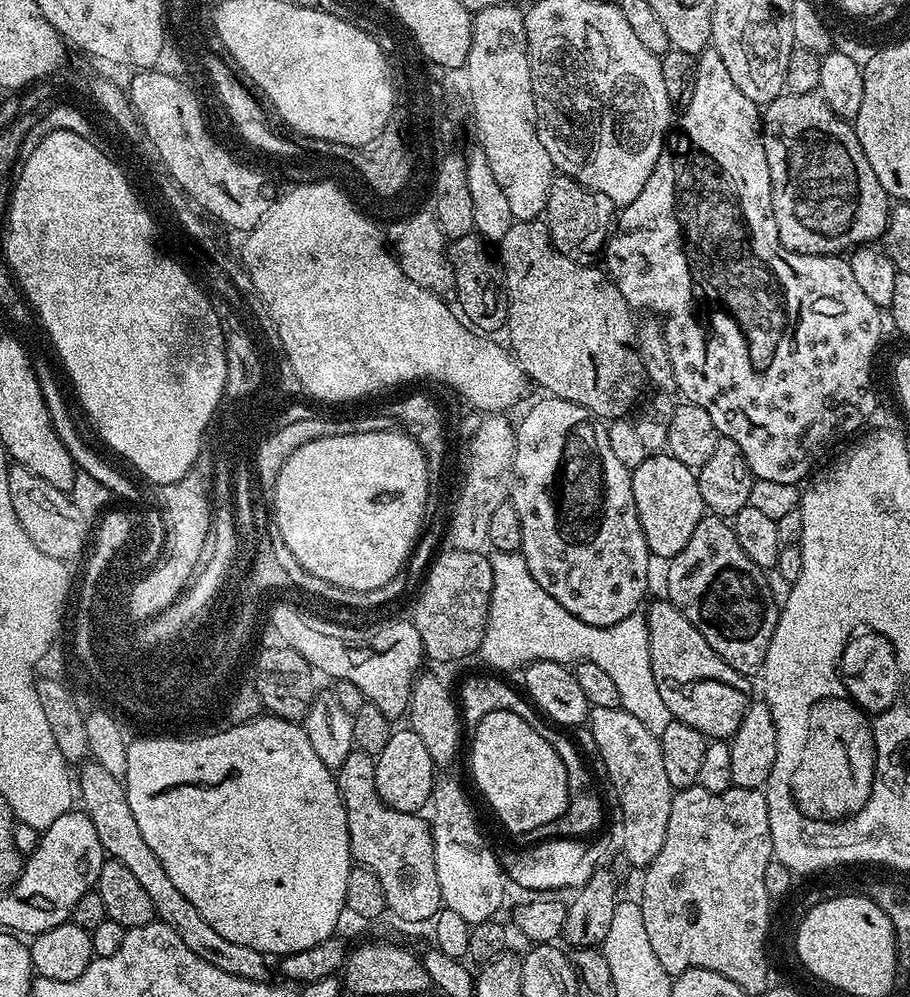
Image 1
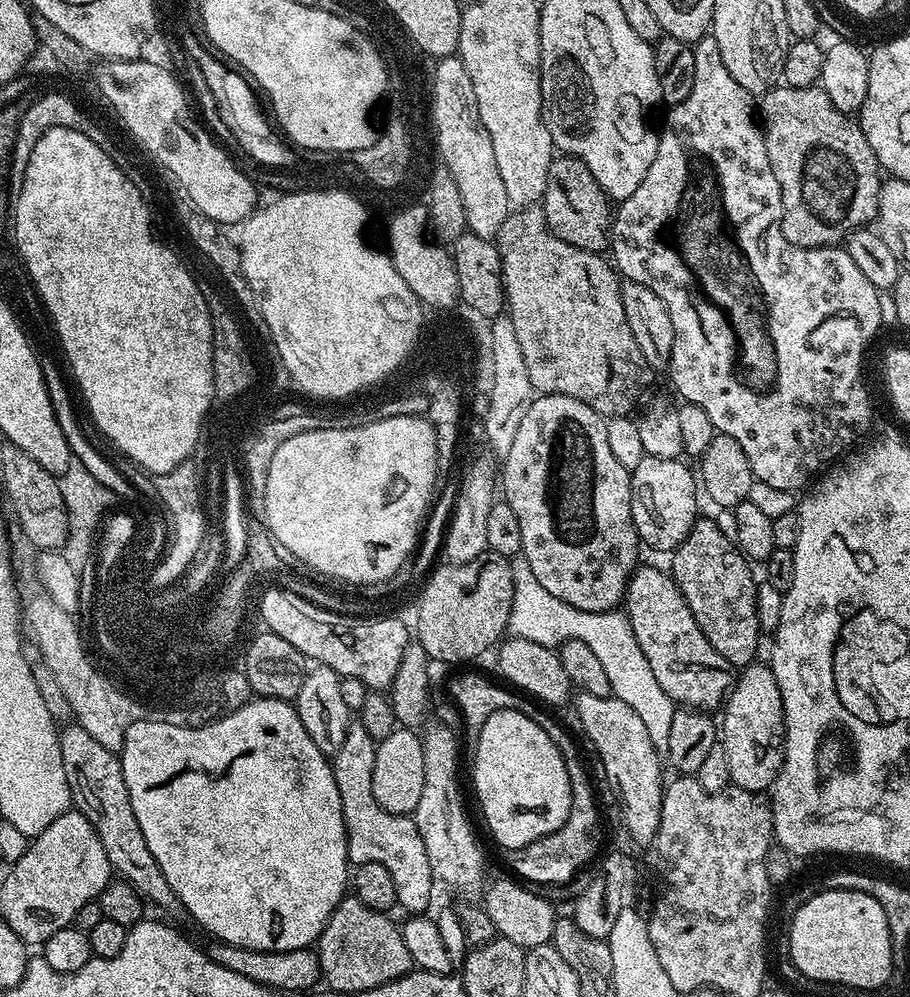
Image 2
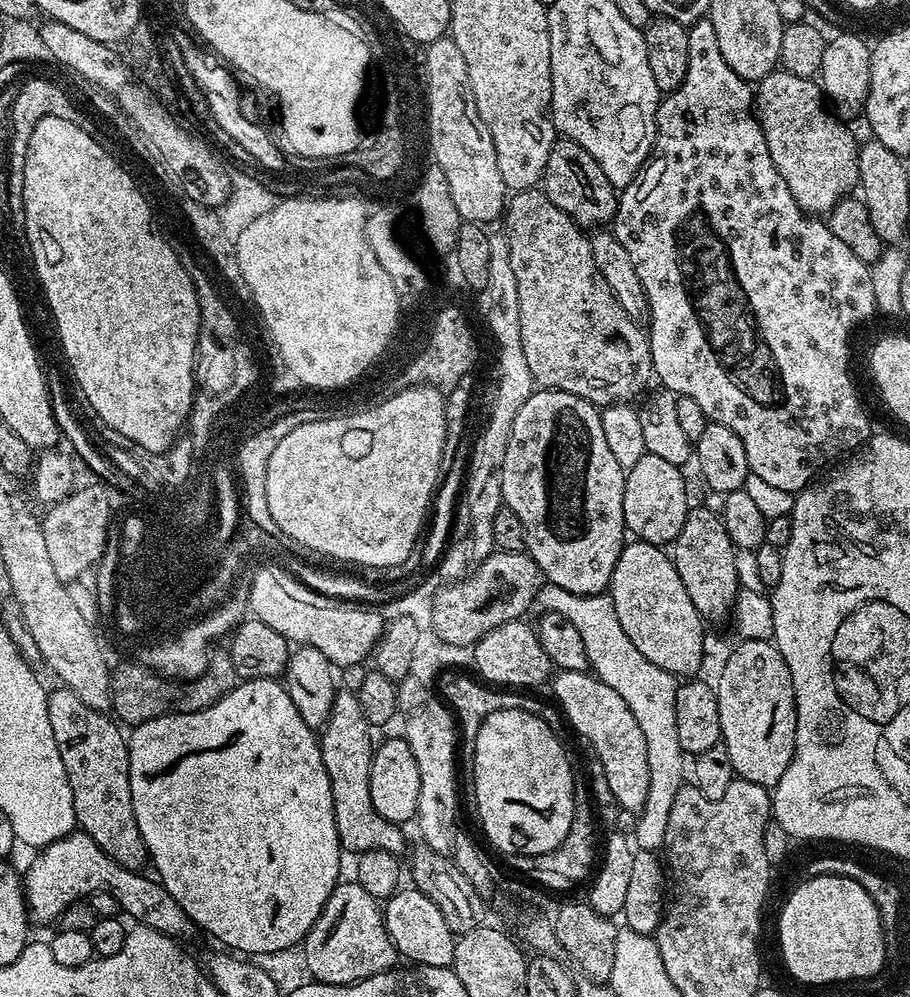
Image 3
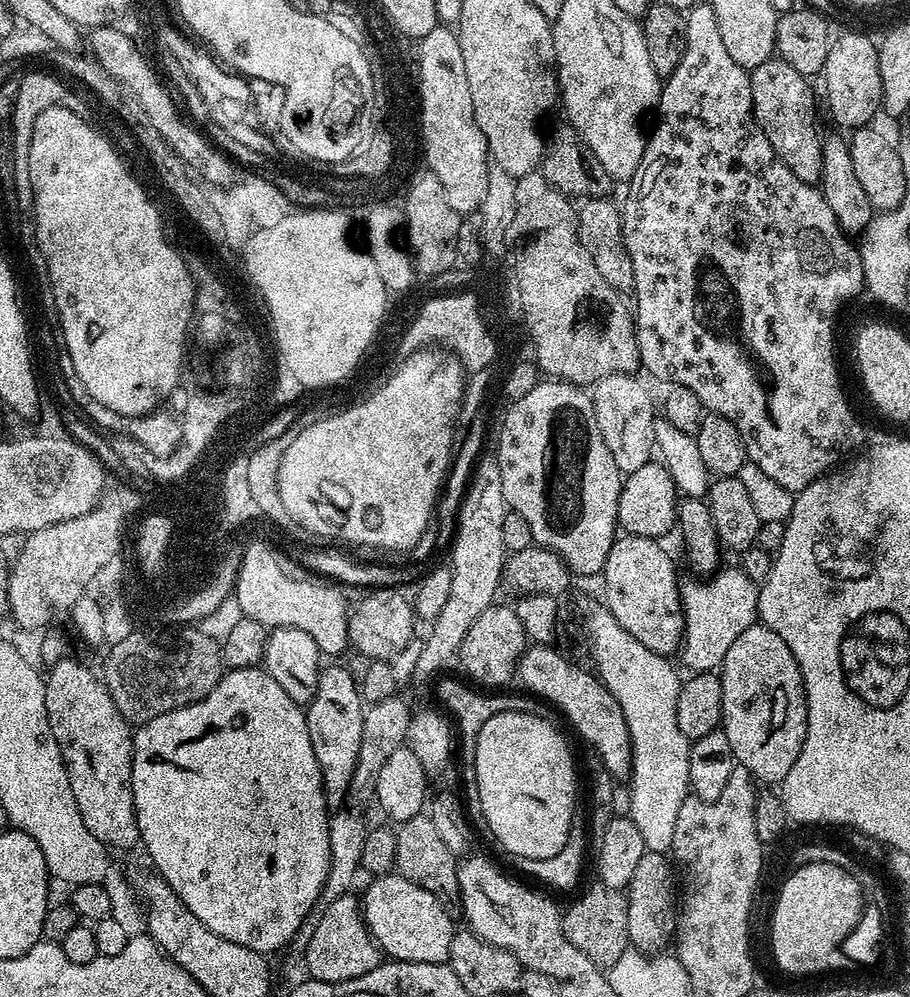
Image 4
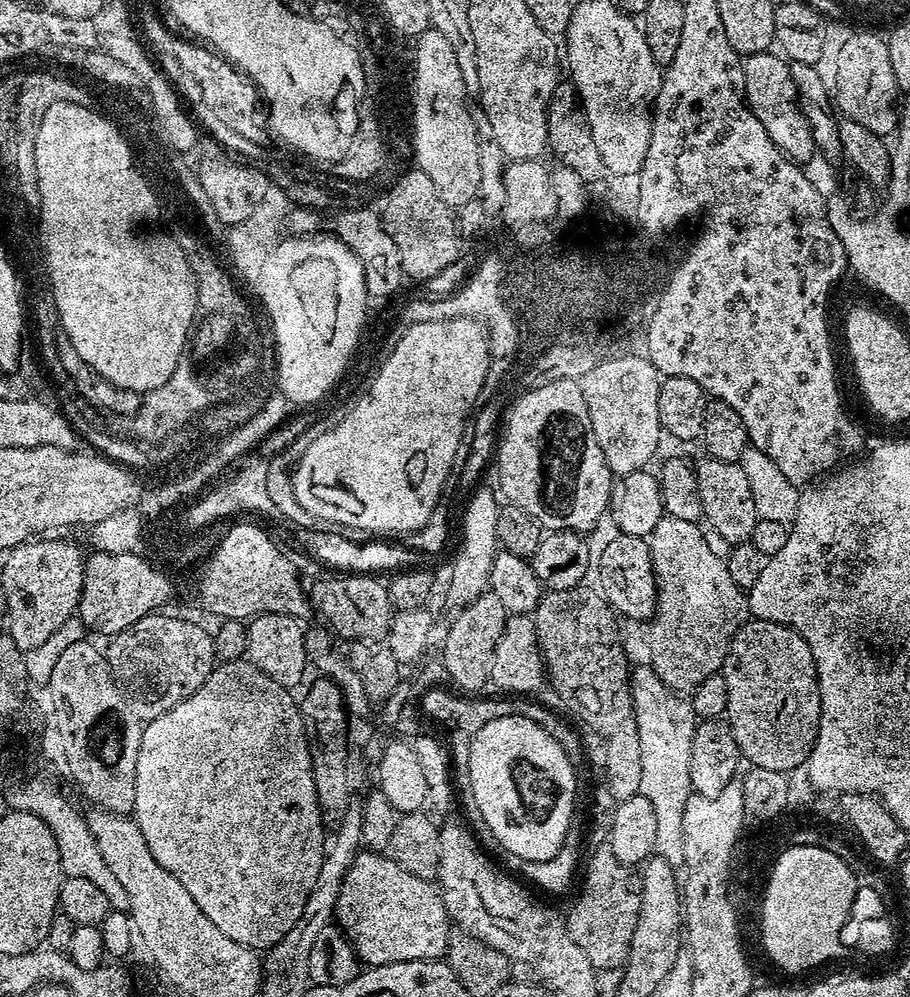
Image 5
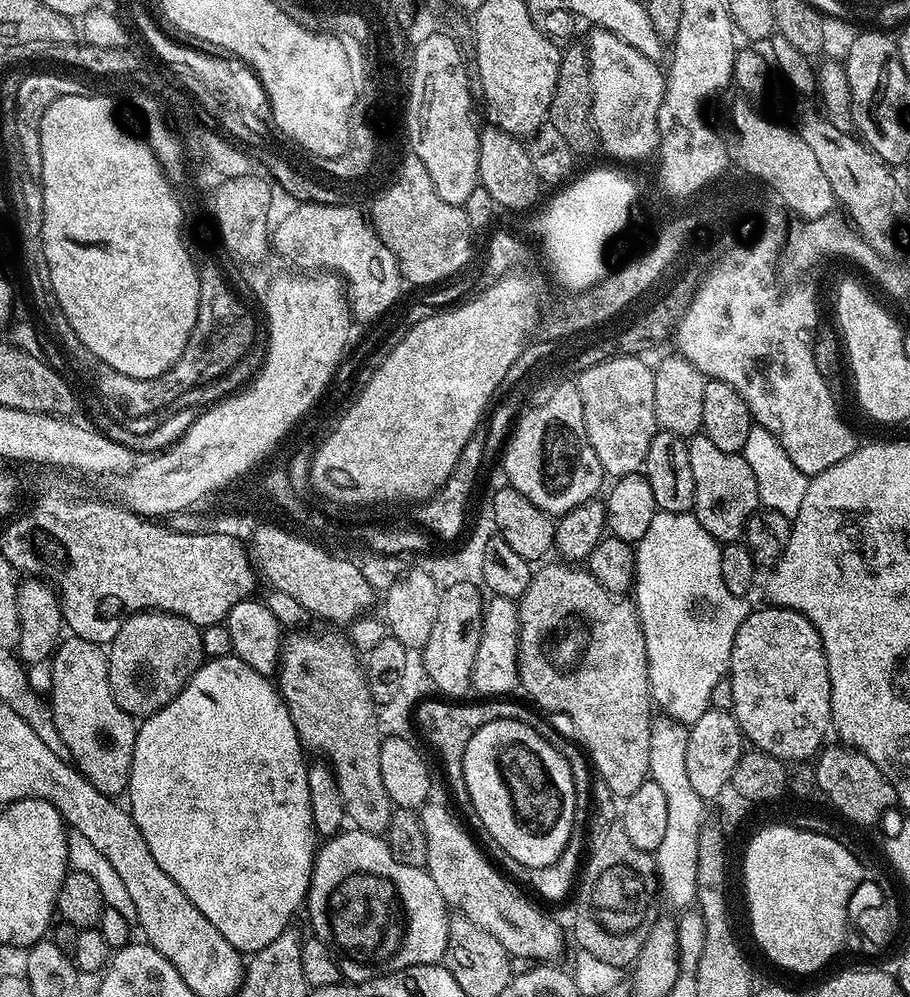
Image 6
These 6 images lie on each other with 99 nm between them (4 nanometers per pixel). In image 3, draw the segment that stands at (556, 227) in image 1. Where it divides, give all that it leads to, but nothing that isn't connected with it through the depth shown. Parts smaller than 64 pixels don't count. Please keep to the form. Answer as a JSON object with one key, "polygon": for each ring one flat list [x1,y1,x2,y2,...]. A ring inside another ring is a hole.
{"polygon":[[560,138,553,143,550,158,546,158,542,191,582,230,596,230,611,225,616,219,618,189,602,174,602,166,573,140]]}

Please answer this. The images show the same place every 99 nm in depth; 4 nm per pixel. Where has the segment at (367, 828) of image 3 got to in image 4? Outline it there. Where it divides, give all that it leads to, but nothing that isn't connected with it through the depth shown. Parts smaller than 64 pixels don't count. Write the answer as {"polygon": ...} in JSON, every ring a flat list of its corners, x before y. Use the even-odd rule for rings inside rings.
{"polygon":[[328,662,321,667,320,677,318,678,318,686,312,695,312,701,306,706,306,726,310,730,310,746,314,746,314,758,318,758,318,766,322,774,322,782,324,783,324,797,328,800,329,809,335,810,344,803,344,796,348,792,350,786,350,778,354,778,354,766,358,762,358,750,362,750,362,722,364,721,364,714,366,711,366,701,360,694,360,686,350,674,350,670,343,663]]}

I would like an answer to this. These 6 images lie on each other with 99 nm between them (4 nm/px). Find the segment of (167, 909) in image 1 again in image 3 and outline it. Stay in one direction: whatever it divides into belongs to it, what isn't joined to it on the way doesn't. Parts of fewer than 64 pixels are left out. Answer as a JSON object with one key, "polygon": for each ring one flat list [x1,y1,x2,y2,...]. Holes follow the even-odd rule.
{"polygon":[[56,686,48,692,48,713,50,714,50,730,54,730,54,742,58,742,58,754,62,754,62,766,66,766,66,778,70,782,70,790,74,794,74,814,76,823,104,853,124,868,143,869,149,863,148,851,144,845,142,834,138,830,138,822,134,818,134,802,130,794,130,778,128,777,128,741,121,725,111,715,94,710,78,698,72,689]]}

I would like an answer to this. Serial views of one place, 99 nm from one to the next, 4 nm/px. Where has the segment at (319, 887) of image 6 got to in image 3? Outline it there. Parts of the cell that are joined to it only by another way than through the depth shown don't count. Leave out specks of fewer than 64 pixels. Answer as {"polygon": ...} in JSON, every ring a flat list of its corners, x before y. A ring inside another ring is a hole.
{"polygon":[[415,886,401,887,393,896,389,896,382,908,384,925,394,942,397,953,404,956,405,961,412,964,425,964,426,966,438,966,447,968,454,958,454,946,456,936,446,926,446,918,442,918,442,910,426,898]]}

